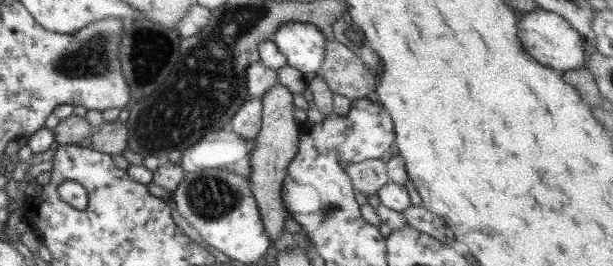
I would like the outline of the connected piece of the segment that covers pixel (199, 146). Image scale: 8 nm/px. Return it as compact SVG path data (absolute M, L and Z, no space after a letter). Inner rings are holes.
M230 128L211 131L180 155L184 174L202 169L220 169L236 174L249 184L250 160L255 141L245 140Z

